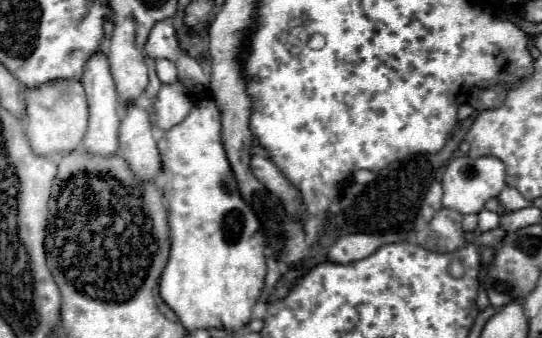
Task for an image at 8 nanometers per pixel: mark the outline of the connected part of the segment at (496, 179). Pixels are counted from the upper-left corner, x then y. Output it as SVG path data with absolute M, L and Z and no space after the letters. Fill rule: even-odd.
M455 157L449 161L443 173L443 207L453 209L461 215L479 215L485 203L499 195L505 187L505 165L495 157Z

